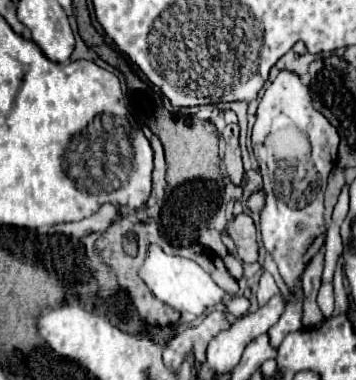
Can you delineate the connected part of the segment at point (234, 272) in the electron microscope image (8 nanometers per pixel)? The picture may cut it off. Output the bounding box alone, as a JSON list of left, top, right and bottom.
[224,255,242,279]

